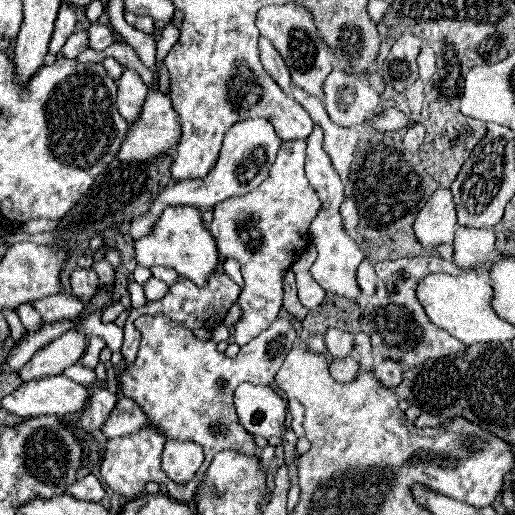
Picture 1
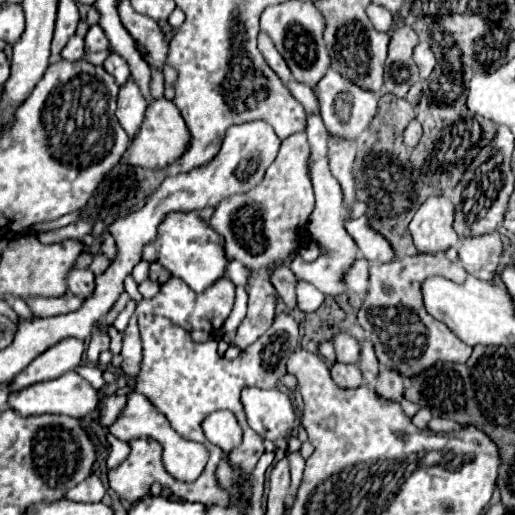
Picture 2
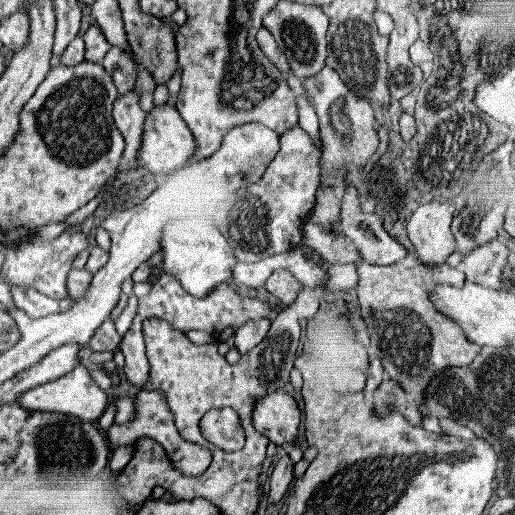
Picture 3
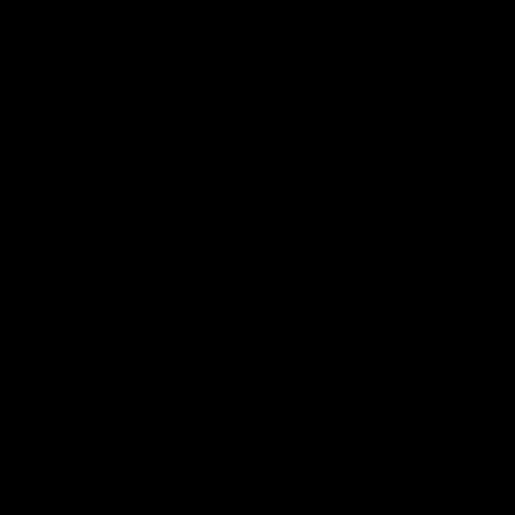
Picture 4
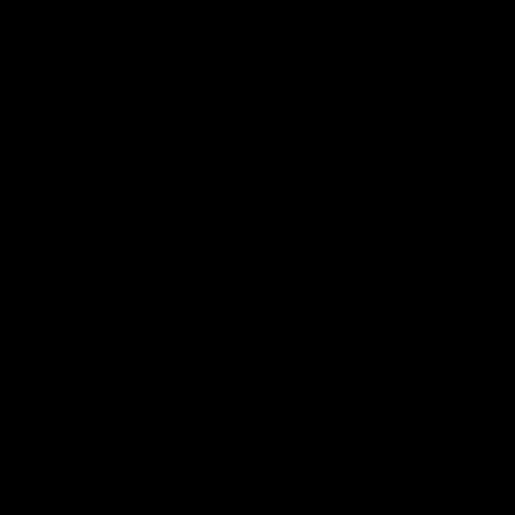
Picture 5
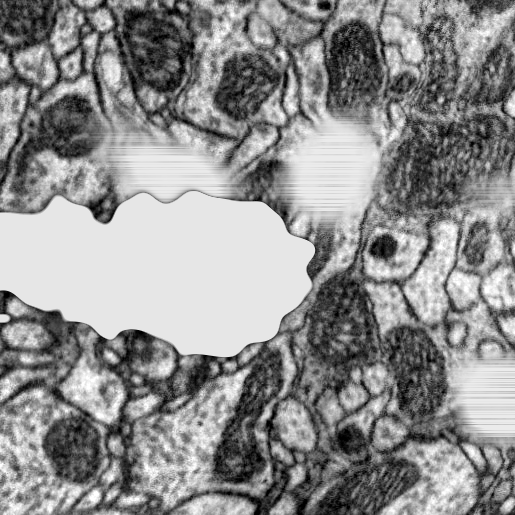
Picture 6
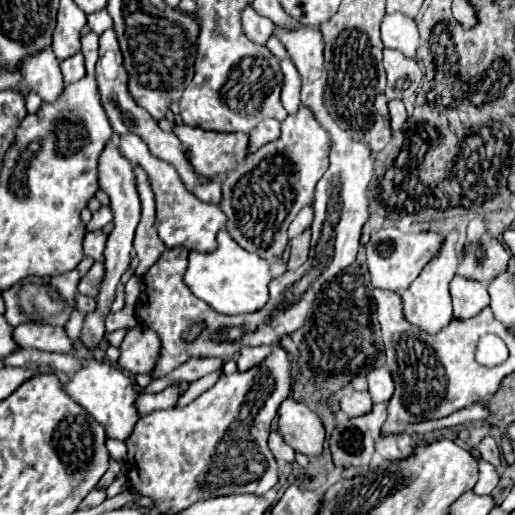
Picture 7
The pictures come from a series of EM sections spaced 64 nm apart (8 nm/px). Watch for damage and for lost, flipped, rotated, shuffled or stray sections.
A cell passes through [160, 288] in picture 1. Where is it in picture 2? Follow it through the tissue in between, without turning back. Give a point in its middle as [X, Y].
[148, 289]

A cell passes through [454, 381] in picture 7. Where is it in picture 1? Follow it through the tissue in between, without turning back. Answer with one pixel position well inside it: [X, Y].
[399, 328]

